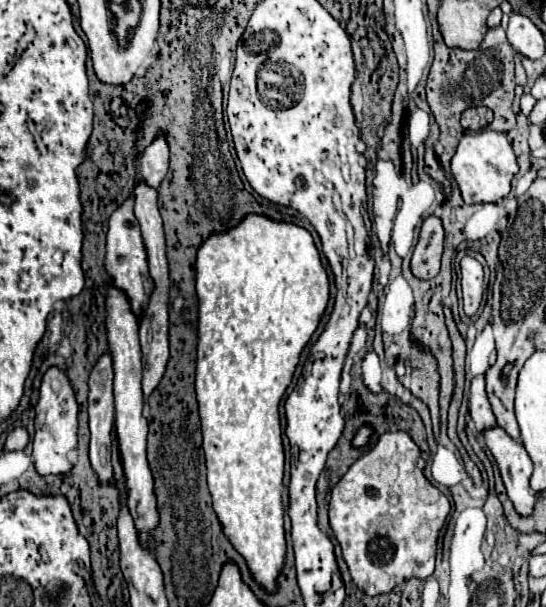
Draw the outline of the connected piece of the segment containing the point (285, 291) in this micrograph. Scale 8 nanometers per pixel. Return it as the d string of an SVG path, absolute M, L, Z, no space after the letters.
M249 213L237 227L211 233L197 249L195 271L199 299L195 393L213 509L229 541L247 559L255 581L267 591L273 591L275 579L285 563L285 511L281 503L285 451L279 403L293 381L303 347L317 331L329 305L329 275L307 229L295 223L275 221L261 213Z

